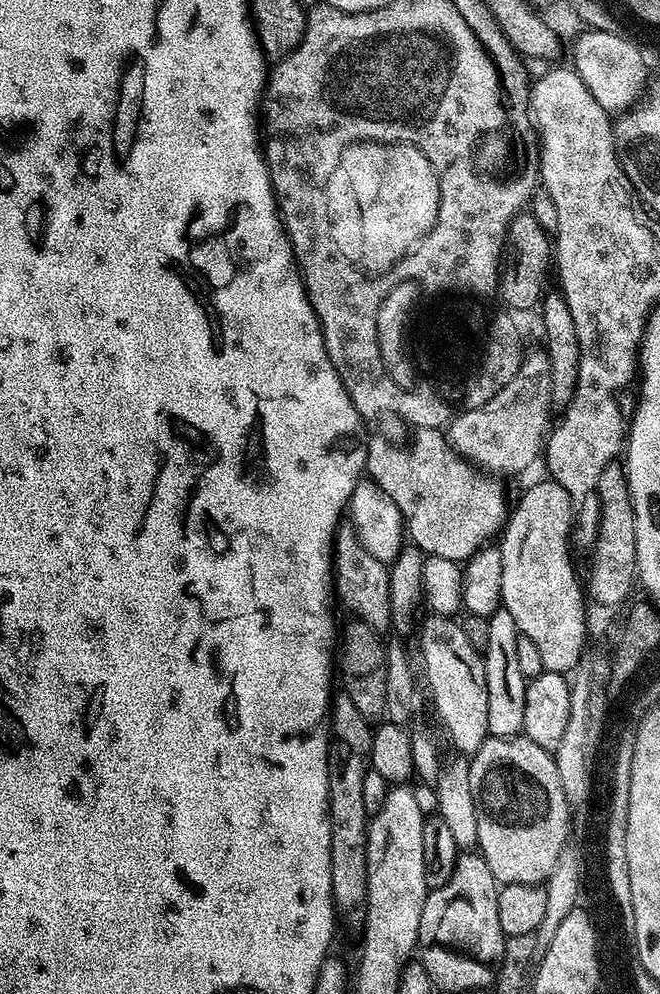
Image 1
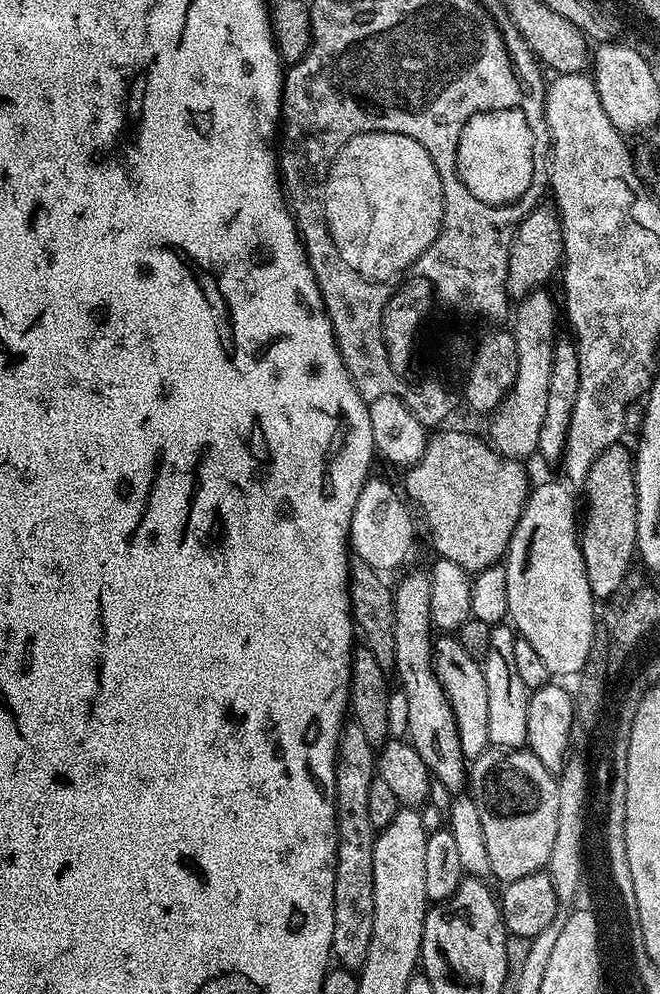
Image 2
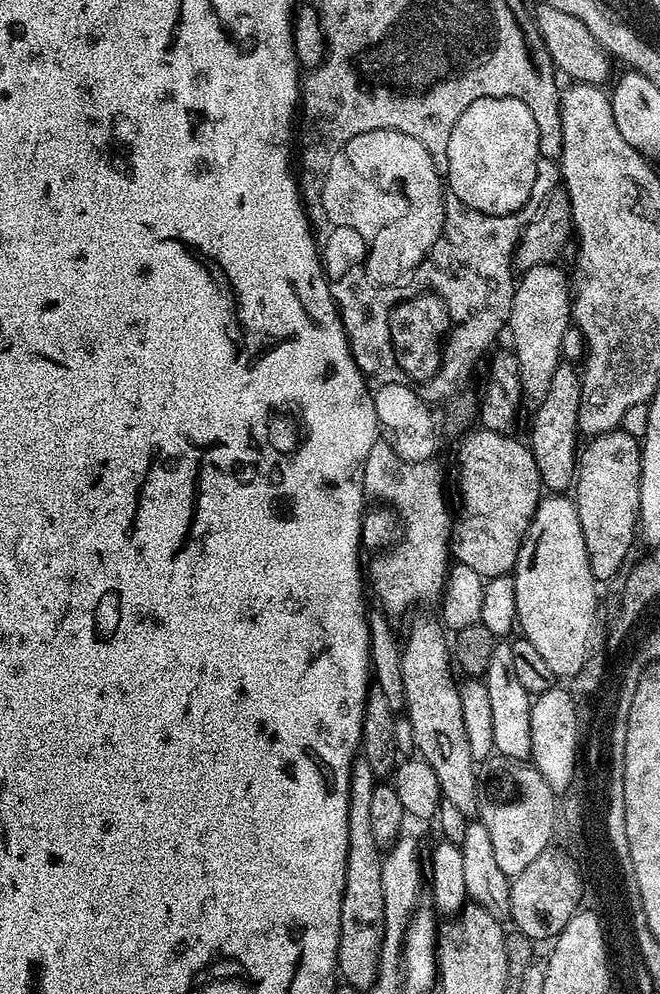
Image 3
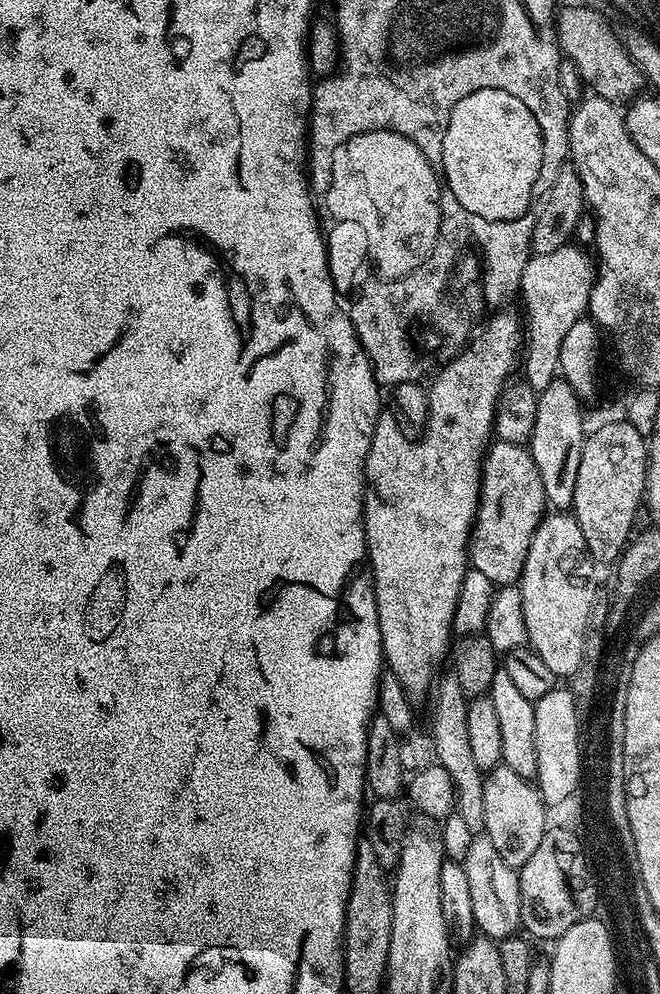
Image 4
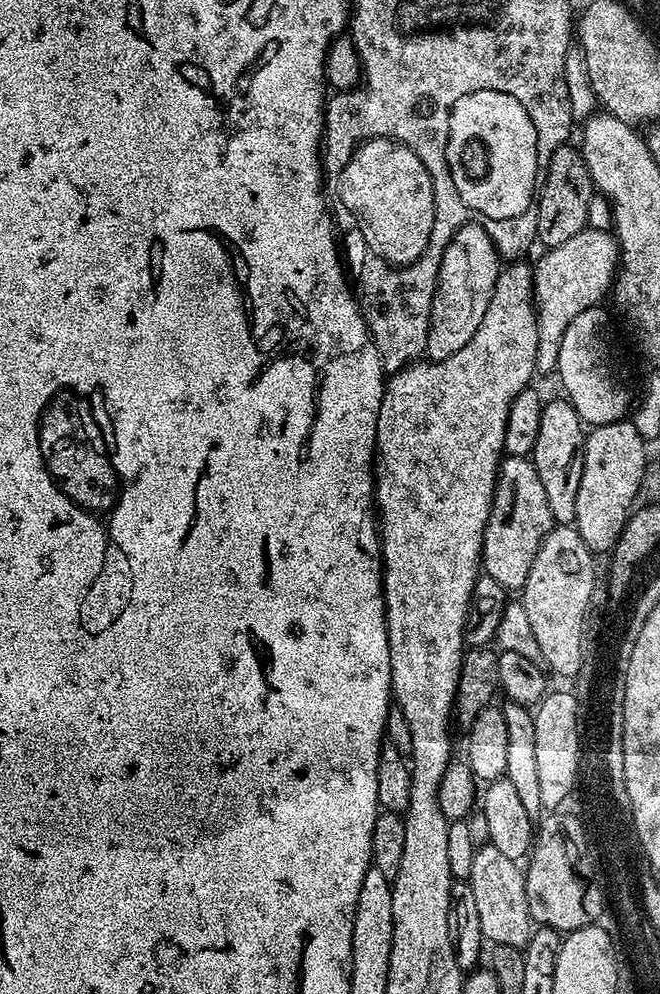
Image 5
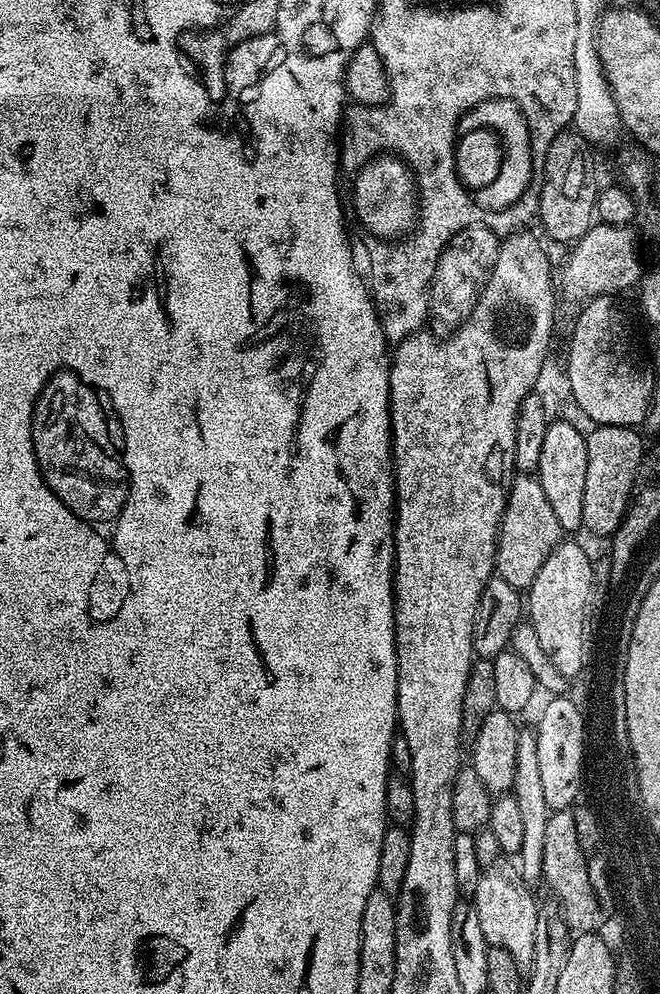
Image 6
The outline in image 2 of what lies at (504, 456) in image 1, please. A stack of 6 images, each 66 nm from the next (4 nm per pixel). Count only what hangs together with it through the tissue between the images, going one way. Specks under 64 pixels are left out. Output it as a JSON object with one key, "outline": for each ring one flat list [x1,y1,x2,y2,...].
{"outline":[[533,290,515,305,510,331,518,346,516,396,505,396,491,413,487,439,503,456,527,458,536,452,542,418,546,416,546,401,550,394,550,370,554,362,556,333,556,304,548,290]]}

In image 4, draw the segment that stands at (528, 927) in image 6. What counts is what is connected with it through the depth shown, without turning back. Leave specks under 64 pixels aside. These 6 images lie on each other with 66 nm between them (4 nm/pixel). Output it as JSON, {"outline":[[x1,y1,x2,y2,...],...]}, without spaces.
{"outline":[[477,833,463,861,469,879,470,898,473,903,477,929,488,939,497,942,515,935,521,929,521,894,518,872,503,861,490,838]]}

